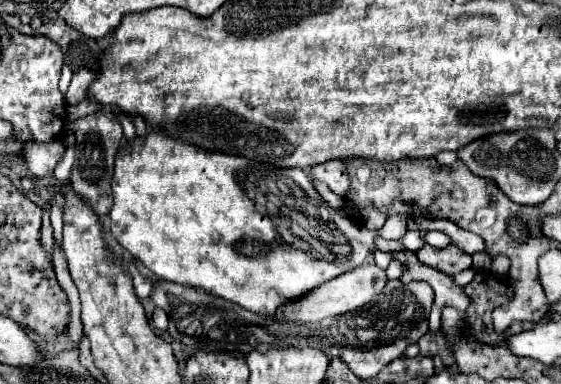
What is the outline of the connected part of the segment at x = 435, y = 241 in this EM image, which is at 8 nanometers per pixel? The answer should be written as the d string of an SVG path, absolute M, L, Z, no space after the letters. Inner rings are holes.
M437 230L428 232L426 242L428 242L428 244L432 244L432 246L436 248L448 248L448 246L452 244L452 242L450 242L450 238L448 238L444 232Z

